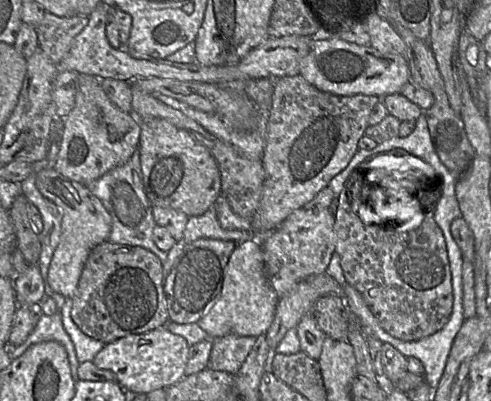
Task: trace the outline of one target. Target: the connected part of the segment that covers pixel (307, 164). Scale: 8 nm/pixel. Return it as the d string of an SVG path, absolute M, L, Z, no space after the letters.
M299 74L275 80L262 158L265 180L259 207L251 220L253 233L272 232L293 211L303 208L320 190L329 185L334 176L347 167L359 150L358 141L364 136L371 111L379 101L381 98L374 95L341 96L321 91Z

